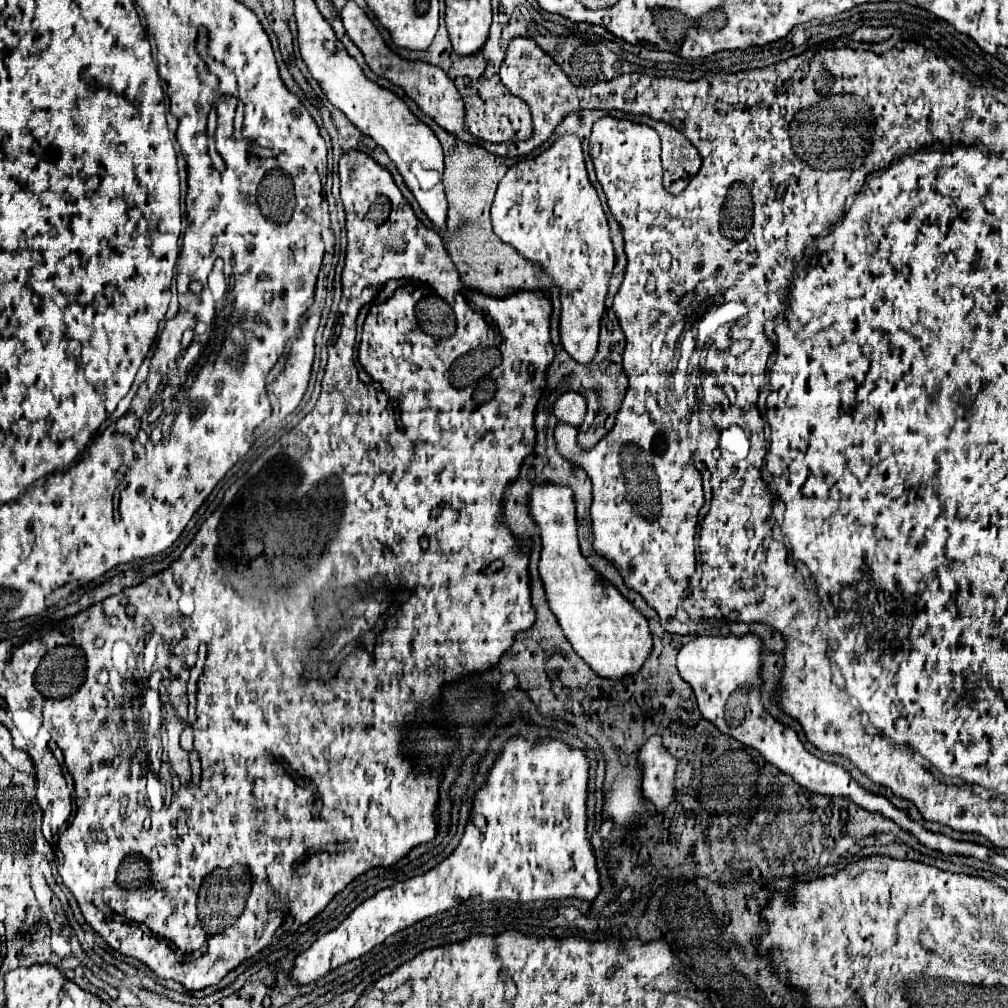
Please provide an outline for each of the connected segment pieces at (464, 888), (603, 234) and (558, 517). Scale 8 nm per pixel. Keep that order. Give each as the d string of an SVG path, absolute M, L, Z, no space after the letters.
M523 735L511 737L511 739L505 743L505 747L501 749L501 753L495 757L495 763L493 763L491 771L487 773L487 779L485 779L483 787L481 787L481 789L475 793L475 797L473 797L473 807L475 807L473 815L483 815L483 817L485 817L485 829L479 829L477 823L471 819L471 821L467 823L467 827L465 827L465 833L463 833L459 845L455 847L455 851L453 851L443 863L439 863L439 865L437 865L435 869L431 869L429 873L423 873L421 877L407 879L407 881L403 881L403 883L397 883L397 885L387 887L387 889L383 889L383 891L377 891L373 897L369 897L367 901L363 901L357 909L353 909L353 913L351 913L335 931L325 933L323 937L319 937L305 953L301 953L301 955L295 959L293 969L287 973L287 979L293 981L293 983L297 983L299 987L309 985L311 981L317 981L317 979L329 975L331 971L339 969L341 965L345 965L345 963L349 963L349 961L353 961L353 959L359 959L359 957L363 957L363 955L367 955L375 945L381 945L387 937L391 937L391 935L395 935L395 933L399 933L399 931L403 931L403 929L407 929L407 927L411 927L411 925L415 925L417 921L423 921L423 919L427 919L427 917L433 917L433 915L437 915L437 913L443 913L443 911L447 911L449 907L459 905L463 899L467 901L469 897L481 897L483 903L493 903L493 901L507 901L507 903L565 901L565 899L573 899L573 897L577 897L577 899L581 899L581 901L587 901L587 903L593 903L595 897L601 893L601 881L599 881L599 869L597 869L595 849L593 849L591 841L587 839L587 783L589 783L589 759L587 759L585 751L581 751L581 749L571 749L565 741L561 741L561 739L551 739L551 737L541 739L541 741L531 741L531 739L523 737Z
M575 135L559 137L539 157L515 163L497 187L490 218L493 231L502 241L515 247L521 257L541 265L559 285L563 349L577 363L591 363L597 353L615 253L607 215L587 177L579 139Z
M549 481L539 483L527 497L527 509L541 535L539 575L547 603L575 653L601 677L623 679L625 675L639 671L653 645L647 619L637 613L611 583L603 581L603 577L581 555L577 541L579 521L571 489Z

